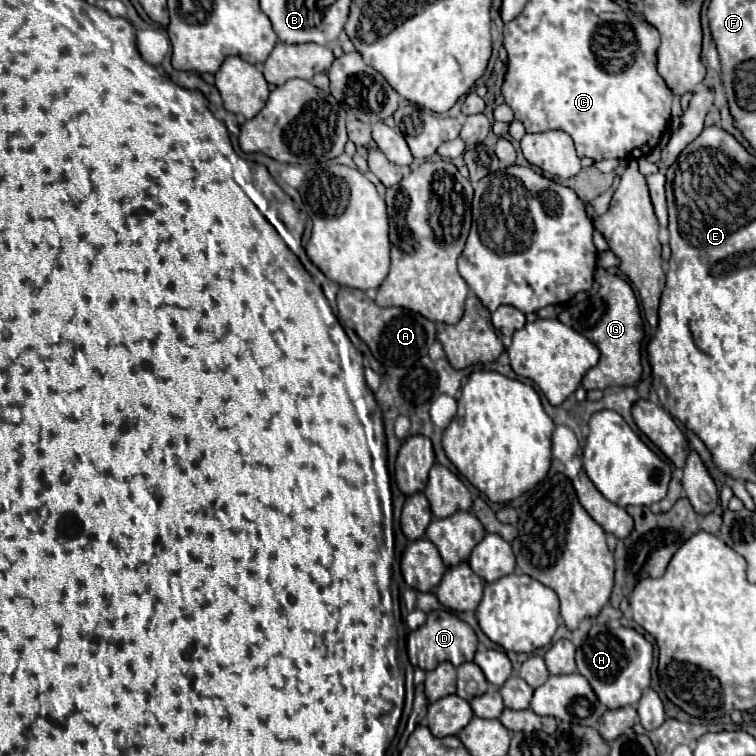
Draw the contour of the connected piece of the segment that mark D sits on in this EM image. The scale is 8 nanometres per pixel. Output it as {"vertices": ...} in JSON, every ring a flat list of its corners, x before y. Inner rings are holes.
{"vertices":[[434,610,428,614,426,622,410,632,408,636,408,656,414,668,422,668,422,670,434,670,434,666,438,666,438,662,452,662,454,666,460,666,462,662,470,662,474,658,476,652,476,634,474,630,460,620,454,612,450,610]]}

